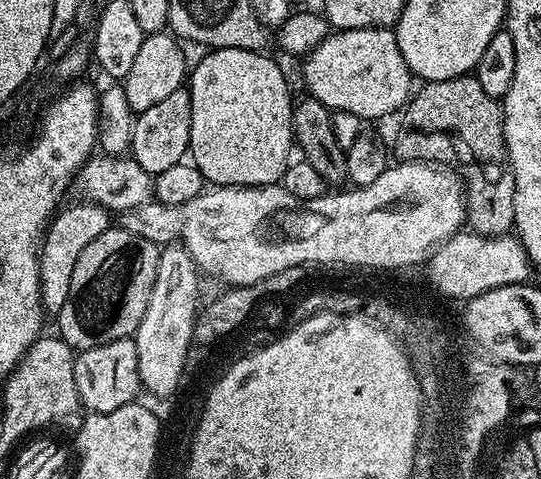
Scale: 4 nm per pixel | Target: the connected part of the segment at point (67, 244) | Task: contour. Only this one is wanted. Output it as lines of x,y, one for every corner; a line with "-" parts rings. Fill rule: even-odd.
78,200
75,206
63,205
46,227
46,236
42,241
40,260
40,296
42,308
47,315
56,316
60,308
64,308
64,300
68,300
68,288
72,288
72,268
76,268
76,260
80,260
80,252
96,240
104,231
111,229
111,211
97,202

